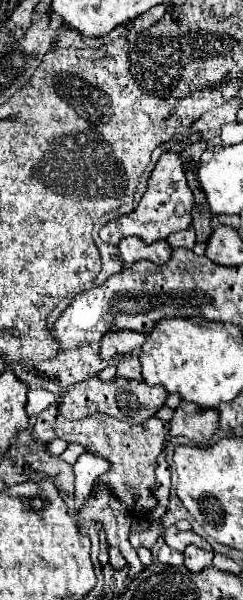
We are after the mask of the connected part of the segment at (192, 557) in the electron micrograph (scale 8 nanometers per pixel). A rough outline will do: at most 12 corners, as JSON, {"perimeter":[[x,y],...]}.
{"perimeter":[[189,544],[185,566],[193,572],[209,566],[213,552]]}

